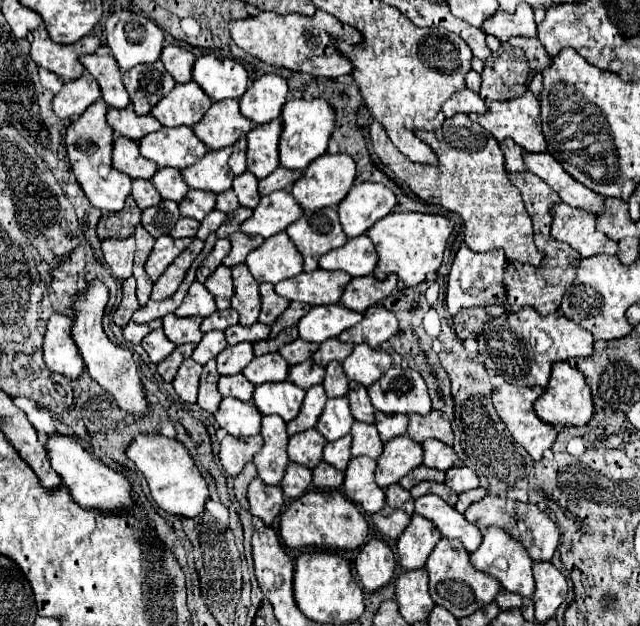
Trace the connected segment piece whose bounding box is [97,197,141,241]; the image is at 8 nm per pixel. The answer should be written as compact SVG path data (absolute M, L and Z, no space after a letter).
M129 197L121 211L101 215L99 225L97 225L97 235L101 241L109 239L109 237L117 237L117 239L131 237L135 227L139 225L139 221L141 221L141 209Z

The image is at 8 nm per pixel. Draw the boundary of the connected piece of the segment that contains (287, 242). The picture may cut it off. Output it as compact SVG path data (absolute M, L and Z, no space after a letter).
M285 231L265 239L261 247L249 253L245 263L255 281L273 285L303 271L303 257Z

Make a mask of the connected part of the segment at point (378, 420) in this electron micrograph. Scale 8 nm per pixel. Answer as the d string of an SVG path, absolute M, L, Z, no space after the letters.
M377 411L375 413L375 425L377 425L377 431L379 431L381 441L387 443L389 439L407 433L407 415L403 415L403 413L385 415L385 413Z

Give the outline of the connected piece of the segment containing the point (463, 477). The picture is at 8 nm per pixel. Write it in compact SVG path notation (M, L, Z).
M451 467L451 469L447 469L445 483L455 493L463 493L463 491L479 487L479 479L477 479L477 475L469 467Z

